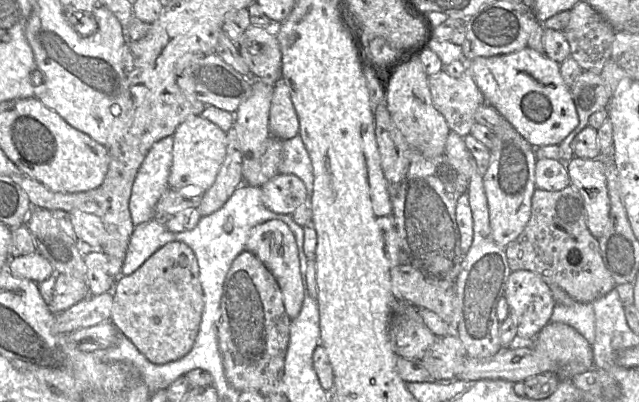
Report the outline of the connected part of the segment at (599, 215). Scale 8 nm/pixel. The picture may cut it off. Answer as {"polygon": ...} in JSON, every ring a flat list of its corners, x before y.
{"polygon":[[573,157,566,165,570,186,576,189,586,211,589,232,599,239,605,232,610,212,604,160]]}

